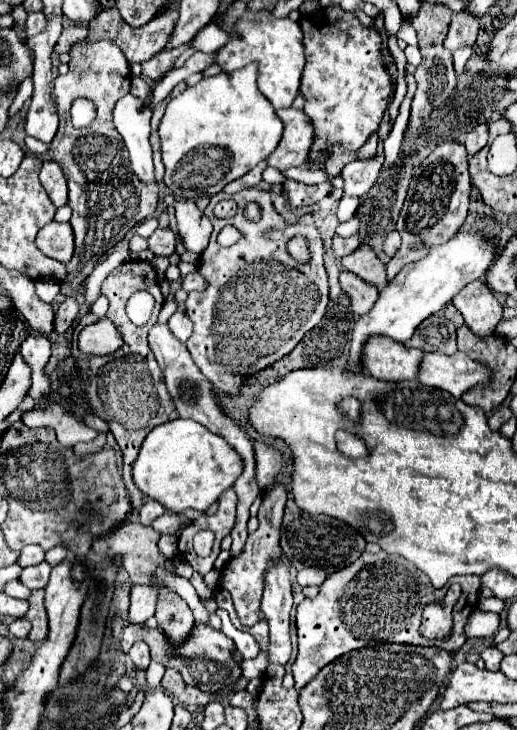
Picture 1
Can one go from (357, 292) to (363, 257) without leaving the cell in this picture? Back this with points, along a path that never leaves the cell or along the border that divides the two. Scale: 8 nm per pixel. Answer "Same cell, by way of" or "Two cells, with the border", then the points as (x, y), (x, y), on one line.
Two cells, with the border (343, 271), (354, 273), (362, 278), (362, 280), (373, 284), (379, 289)

